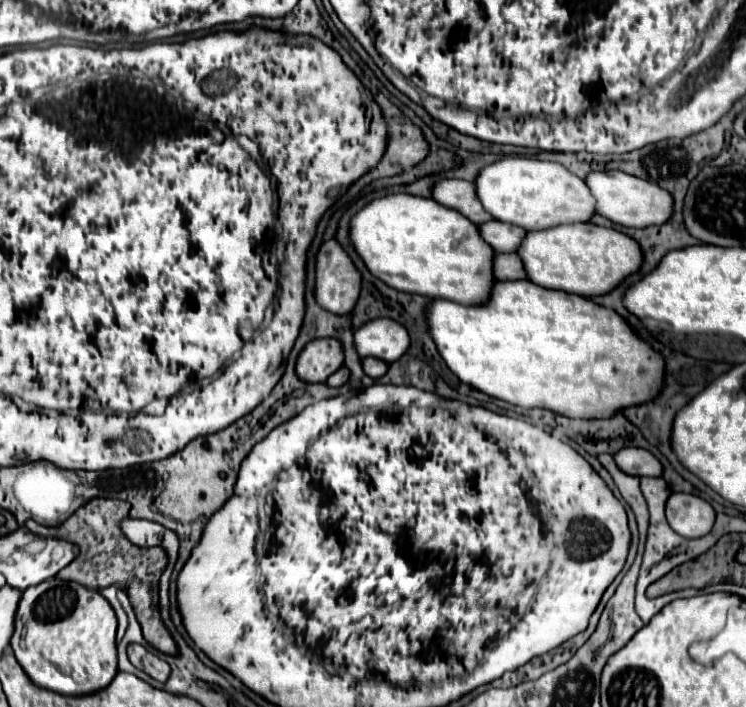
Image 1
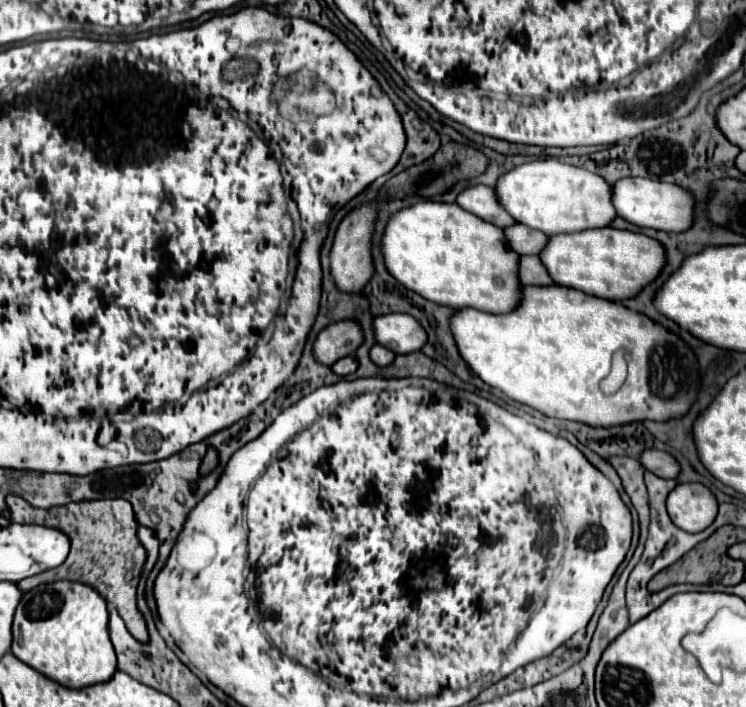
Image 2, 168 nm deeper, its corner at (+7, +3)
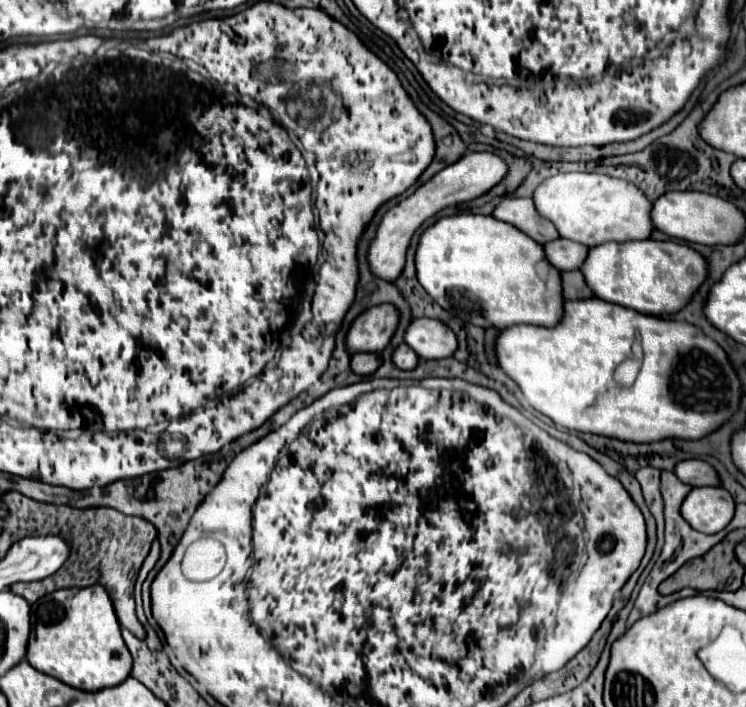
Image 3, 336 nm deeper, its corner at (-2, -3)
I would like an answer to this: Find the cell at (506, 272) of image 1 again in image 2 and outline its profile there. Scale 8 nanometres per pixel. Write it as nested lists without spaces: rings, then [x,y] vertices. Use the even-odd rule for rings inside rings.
[[[522,255],[518,261],[518,279],[522,285],[552,285],[544,265],[536,255]]]

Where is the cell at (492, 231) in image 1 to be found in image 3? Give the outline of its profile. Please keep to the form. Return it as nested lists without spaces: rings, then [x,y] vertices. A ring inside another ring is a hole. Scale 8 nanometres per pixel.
[[[557,239],[545,245],[545,253],[549,257],[549,263],[553,263],[557,269],[575,271],[575,269],[581,269],[581,263],[585,261],[589,247],[567,239]]]

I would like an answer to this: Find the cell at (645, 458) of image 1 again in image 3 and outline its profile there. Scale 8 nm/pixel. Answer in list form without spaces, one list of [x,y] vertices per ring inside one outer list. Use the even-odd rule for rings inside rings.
[[[701,459],[681,461],[675,467],[675,473],[677,473],[677,477],[681,477],[681,481],[685,481],[691,487],[703,487],[703,485],[717,487],[717,485],[721,485],[715,467],[709,465],[707,461],[701,461]]]

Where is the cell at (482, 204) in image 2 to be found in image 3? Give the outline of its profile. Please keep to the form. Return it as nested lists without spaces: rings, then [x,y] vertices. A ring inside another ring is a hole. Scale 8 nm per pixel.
[[[505,197],[501,205],[493,211],[493,217],[519,227],[521,231],[525,231],[531,239],[539,241],[541,245],[559,239],[555,225],[537,213],[535,203],[531,199]]]

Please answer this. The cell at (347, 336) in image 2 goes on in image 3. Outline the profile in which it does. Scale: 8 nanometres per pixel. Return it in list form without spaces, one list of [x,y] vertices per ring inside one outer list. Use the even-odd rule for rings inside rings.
[[[389,303],[371,307],[365,313],[361,313],[347,335],[349,353],[359,351],[381,353],[395,335],[399,319],[401,319],[399,309]]]

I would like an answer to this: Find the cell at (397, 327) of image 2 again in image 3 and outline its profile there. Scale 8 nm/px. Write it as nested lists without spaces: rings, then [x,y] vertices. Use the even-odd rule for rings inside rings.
[[[415,319],[405,333],[405,343],[409,343],[421,359],[445,359],[457,351],[457,335],[439,319]]]

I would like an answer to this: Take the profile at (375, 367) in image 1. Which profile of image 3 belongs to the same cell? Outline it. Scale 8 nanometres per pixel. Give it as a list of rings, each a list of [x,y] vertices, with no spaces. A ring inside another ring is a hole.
[[[401,343],[393,353],[393,363],[399,369],[415,369],[419,363],[419,355],[407,343]]]

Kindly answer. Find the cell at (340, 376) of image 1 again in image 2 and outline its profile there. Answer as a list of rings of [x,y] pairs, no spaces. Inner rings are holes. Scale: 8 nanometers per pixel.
[[[344,357],[344,359],[340,359],[336,365],[332,365],[332,371],[334,371],[336,375],[340,375],[340,377],[346,377],[346,375],[354,373],[356,367],[358,367],[358,363],[356,363],[354,357]]]

